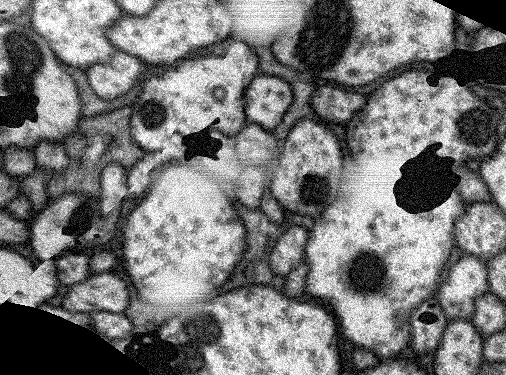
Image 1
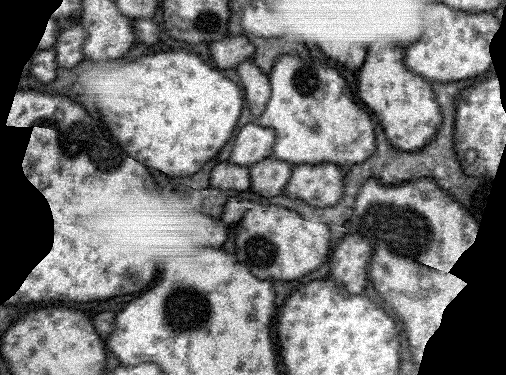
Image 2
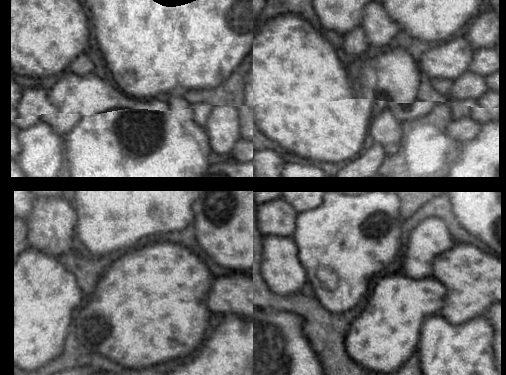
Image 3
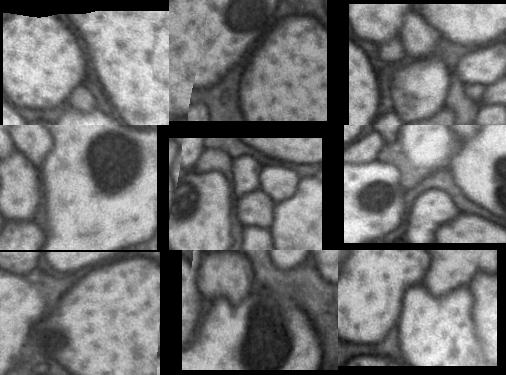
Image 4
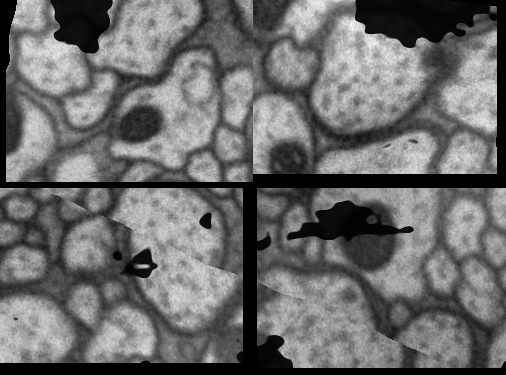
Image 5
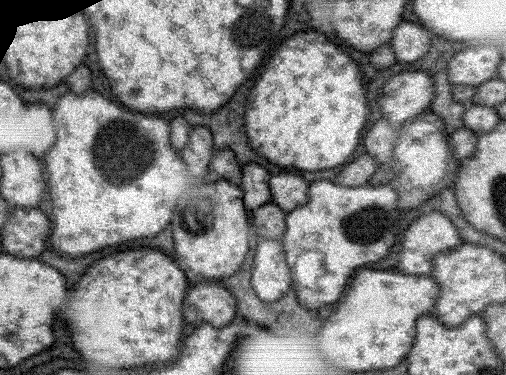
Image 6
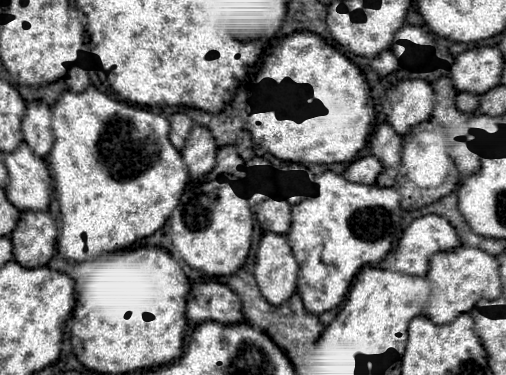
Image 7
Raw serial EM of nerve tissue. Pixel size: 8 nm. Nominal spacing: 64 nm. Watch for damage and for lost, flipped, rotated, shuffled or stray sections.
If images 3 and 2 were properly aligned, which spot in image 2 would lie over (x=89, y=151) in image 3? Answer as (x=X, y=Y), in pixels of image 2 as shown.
(x=192, y=362)

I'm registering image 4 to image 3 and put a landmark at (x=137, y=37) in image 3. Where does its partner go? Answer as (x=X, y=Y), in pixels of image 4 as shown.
(x=140, y=70)

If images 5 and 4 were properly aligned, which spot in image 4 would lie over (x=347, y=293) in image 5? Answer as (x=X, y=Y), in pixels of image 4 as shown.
(x=143, y=118)

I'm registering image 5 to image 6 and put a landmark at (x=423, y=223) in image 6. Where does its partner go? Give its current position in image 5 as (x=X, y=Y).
(x=90, y=119)

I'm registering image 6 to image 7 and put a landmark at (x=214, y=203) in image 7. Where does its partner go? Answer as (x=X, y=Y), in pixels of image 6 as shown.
(x=213, y=210)

